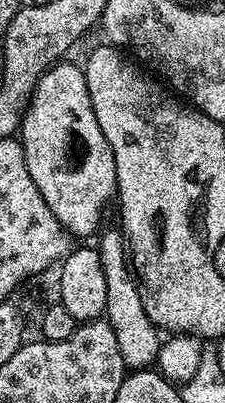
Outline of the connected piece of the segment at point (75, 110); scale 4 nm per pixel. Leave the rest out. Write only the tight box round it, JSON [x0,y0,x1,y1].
[18,62,117,238]

